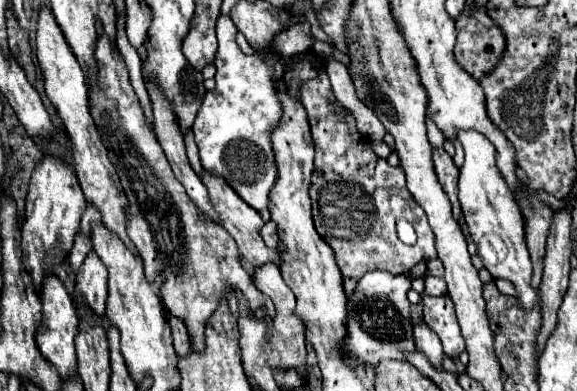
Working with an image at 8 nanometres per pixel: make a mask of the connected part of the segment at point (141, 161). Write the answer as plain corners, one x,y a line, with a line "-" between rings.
98,22
96,30
98,30
98,38
96,38
96,46
94,46
94,60
96,60
98,72
96,72
96,78
88,80
88,108
90,108
90,116
96,124
96,130
108,150
110,162
116,168
124,196
128,198
128,206
126,206
128,236
134,242
136,250
140,252
140,258
144,260
144,270
146,270
148,280
152,282
152,280
156,280
156,276
162,276
160,296
162,296
166,310
170,310
172,314
180,316
186,322
186,328
192,338
192,348
202,350
202,330
206,326
206,320
218,308
218,300
224,298
228,290
240,288
244,292
244,296
248,298
248,304
252,310
256,310
264,304
264,296
260,294
260,290
254,288
250,274
240,264
238,248
236,248
232,236
220,224
216,224
210,216
206,216
190,200
184,186
176,180
152,128
146,124
144,110
142,110
140,100
130,84
128,66
126,66
122,54
118,50
114,50
114,44
110,44
112,40
106,36
100,22

